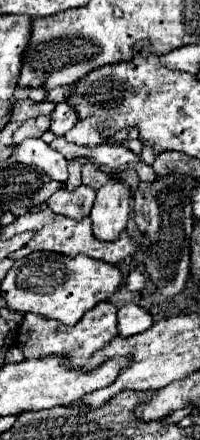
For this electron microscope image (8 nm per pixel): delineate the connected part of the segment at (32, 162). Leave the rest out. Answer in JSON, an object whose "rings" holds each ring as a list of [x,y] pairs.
{"rings":[[[28,138],[22,146],[16,146],[16,158],[26,166],[42,168],[56,182],[66,184],[68,180],[68,162],[40,138]]]}

